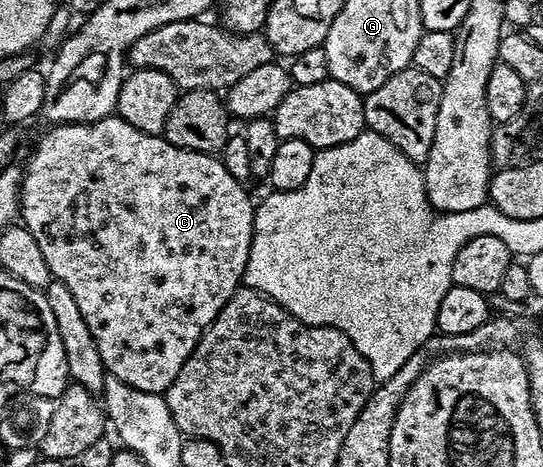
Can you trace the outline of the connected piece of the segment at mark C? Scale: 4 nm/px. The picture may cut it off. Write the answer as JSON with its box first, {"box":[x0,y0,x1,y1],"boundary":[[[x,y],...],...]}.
{"box":[21,115,255,394],"boundary":[[[102,115],[97,119],[58,123],[53,127],[55,129],[48,130],[39,139],[30,162],[25,162],[24,165],[21,224],[25,225],[32,239],[40,243],[40,251],[44,255],[44,263],[48,263],[51,278],[62,281],[72,291],[72,296],[80,307],[80,314],[99,348],[105,372],[140,391],[165,394],[176,375],[180,375],[180,367],[184,367],[188,355],[192,355],[206,328],[216,319],[224,303],[228,303],[228,299],[243,284],[254,234],[255,202],[250,202],[250,197],[246,194],[247,186],[232,179],[232,175],[228,175],[224,163],[217,156],[176,147],[168,143],[165,136],[140,131],[120,116]]]}

